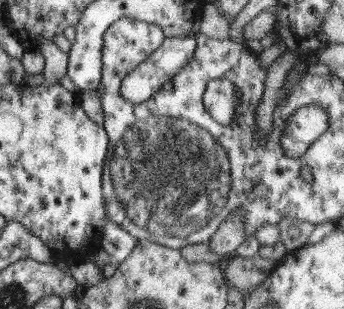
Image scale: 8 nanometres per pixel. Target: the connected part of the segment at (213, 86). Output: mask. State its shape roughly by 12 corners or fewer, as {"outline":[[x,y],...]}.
{"outline":[[211,79],[202,101],[221,125],[231,125],[240,105],[235,84]]}

